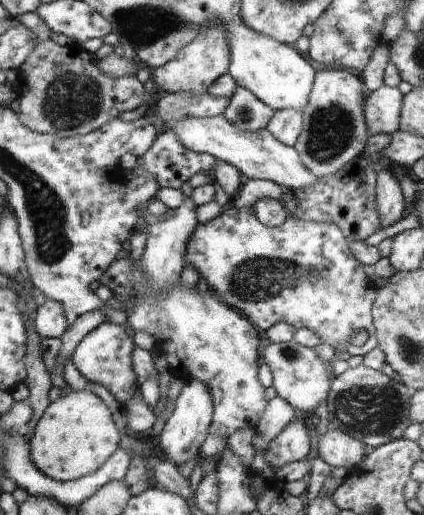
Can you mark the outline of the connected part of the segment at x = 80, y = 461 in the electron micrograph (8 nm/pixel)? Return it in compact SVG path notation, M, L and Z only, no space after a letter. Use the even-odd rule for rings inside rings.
M73 390L70 394L58 398L48 405L44 414L36 423L28 442L30 443L32 462L38 469L51 479L68 482L91 475L94 471L97 471L120 447L119 442L123 434L115 426L111 411L99 396L93 392Z

